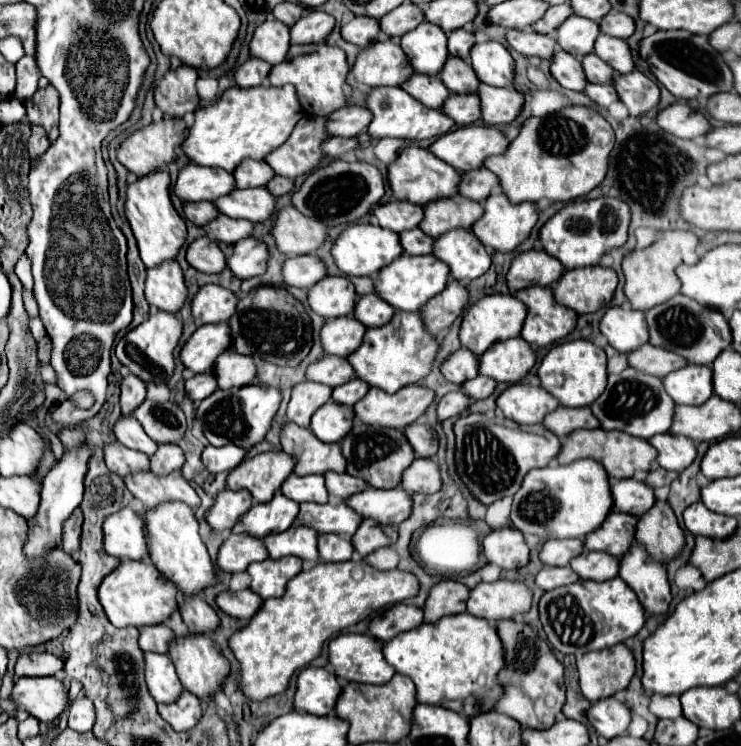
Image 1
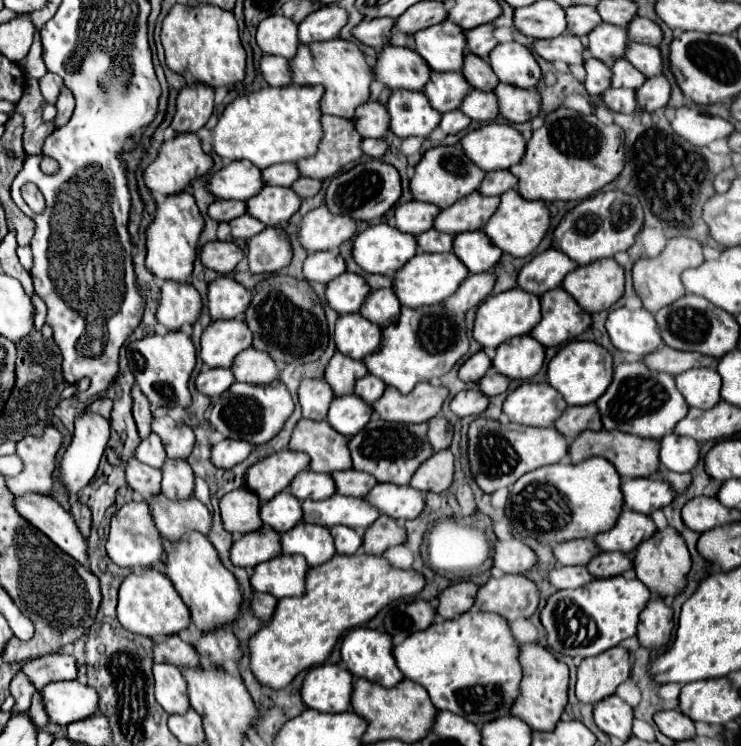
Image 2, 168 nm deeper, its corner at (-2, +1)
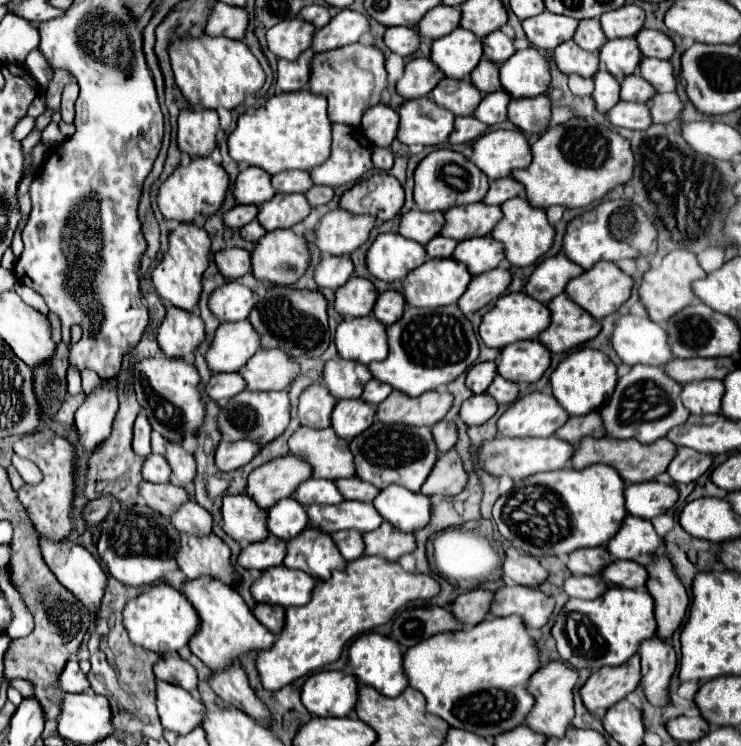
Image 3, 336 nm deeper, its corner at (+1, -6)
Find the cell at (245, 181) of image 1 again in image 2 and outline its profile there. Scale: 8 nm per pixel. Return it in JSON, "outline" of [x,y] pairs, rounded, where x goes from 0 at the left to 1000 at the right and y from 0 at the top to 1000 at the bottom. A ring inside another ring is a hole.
{"outline":[[[383,218],[383,221],[367,221],[362,227],[354,229],[359,248],[381,248],[381,251],[391,251],[394,243],[405,240],[405,229],[399,224],[399,218]]]}

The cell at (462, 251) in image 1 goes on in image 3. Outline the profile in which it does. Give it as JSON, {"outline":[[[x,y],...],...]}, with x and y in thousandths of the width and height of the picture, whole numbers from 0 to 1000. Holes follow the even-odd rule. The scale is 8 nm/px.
{"outline":[[[663,316],[633,319],[633,322],[619,324],[611,338],[611,346],[625,351],[638,370],[660,365],[682,349],[676,327],[665,322]]]}

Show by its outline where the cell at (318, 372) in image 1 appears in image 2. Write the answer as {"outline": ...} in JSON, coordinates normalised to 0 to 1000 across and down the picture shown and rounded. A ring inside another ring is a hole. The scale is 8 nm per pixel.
{"outline":[[[459,471],[451,473],[440,492],[437,511],[448,519],[451,529],[472,529],[478,524],[478,513],[497,500],[489,484],[478,484]]]}

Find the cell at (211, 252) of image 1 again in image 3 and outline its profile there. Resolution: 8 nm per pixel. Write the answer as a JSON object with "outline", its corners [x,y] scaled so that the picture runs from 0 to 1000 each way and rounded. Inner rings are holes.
{"outline":[[[304,332],[290,340],[290,354],[304,373],[317,375],[339,362],[336,346],[339,346],[336,338],[328,332]]]}

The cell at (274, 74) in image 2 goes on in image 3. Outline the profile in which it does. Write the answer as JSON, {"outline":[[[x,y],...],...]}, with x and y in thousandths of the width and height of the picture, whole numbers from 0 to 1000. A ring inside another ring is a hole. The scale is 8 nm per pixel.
{"outline":[[[412,67],[398,83],[387,83],[387,80],[374,83],[374,118],[379,123],[398,123],[414,118],[420,75],[422,70]]]}

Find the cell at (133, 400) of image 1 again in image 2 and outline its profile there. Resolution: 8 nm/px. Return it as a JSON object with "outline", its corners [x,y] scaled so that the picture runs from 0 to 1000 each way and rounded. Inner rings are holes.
{"outline":[[[181,516],[178,521],[178,532],[181,532],[181,562],[184,562],[184,570],[186,570],[186,580],[189,586],[200,586],[205,580],[202,575],[202,567],[205,567],[205,551],[202,551],[202,540],[200,535],[194,532],[194,527],[189,524],[186,516]]]}

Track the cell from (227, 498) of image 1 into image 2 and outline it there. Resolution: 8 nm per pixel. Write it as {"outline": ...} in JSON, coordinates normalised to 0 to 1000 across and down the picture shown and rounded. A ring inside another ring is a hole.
{"outline":[[[332,653],[305,661],[297,669],[297,688],[302,709],[310,714],[340,714],[354,706],[351,669]]]}

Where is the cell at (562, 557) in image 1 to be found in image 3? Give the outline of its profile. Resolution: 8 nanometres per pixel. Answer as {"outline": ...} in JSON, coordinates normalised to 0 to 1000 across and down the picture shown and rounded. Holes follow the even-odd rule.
{"outline":[[[784,735],[768,743],[765,761],[771,769],[808,769],[811,761],[816,761],[827,748],[822,748],[819,735]]]}

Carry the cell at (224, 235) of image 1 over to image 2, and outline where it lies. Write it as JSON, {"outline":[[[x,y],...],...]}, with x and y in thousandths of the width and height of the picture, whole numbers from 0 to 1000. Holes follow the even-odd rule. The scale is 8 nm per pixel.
{"outline":[[[335,286],[318,291],[316,296],[310,296],[313,304],[313,318],[316,320],[337,320],[343,315],[348,315],[359,302],[343,291],[337,291]]]}

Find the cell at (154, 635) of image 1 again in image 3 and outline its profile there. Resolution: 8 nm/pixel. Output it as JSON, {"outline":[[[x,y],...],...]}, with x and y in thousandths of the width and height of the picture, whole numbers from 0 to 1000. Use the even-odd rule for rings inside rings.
{"outline":[[[242,877],[217,879],[217,885],[209,890],[206,898],[209,898],[209,906],[215,912],[239,917],[239,920],[250,922],[252,928],[260,928],[263,930],[263,925],[266,925],[266,901]]]}

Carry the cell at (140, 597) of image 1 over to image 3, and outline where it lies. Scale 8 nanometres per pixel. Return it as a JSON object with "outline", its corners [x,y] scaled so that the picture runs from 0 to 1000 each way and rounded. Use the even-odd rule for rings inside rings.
{"outline":[[[217,780],[201,786],[185,802],[177,802],[166,815],[166,839],[179,863],[212,877],[231,877],[247,869],[269,839],[269,826],[252,802],[233,786]]]}

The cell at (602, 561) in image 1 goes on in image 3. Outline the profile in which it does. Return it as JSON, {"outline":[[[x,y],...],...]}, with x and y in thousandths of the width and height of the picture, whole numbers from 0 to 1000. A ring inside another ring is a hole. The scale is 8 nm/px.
{"outline":[[[827,751],[808,767],[811,777],[819,786],[838,786],[838,788],[868,788],[873,777],[873,767],[860,753],[846,751]]]}

